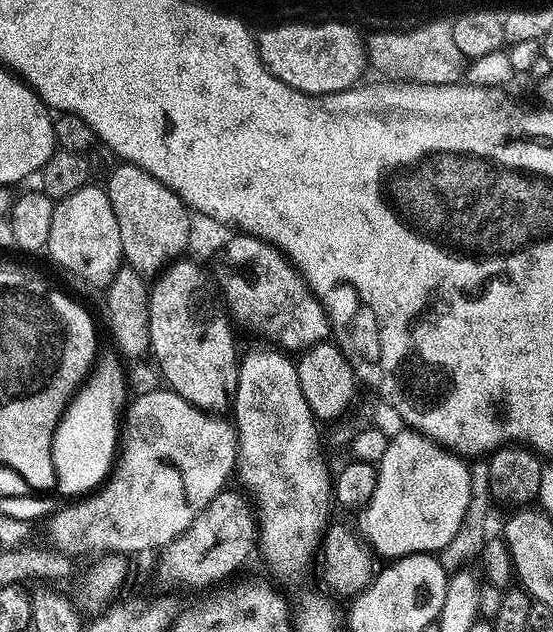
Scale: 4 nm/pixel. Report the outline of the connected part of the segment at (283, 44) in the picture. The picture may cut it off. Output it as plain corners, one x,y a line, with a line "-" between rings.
316,25
315,29
311,27
302,27
302,26
287,26
279,30
271,30
268,34
264,35
262,40
256,40
256,46
260,50
260,58
264,62
264,67
269,70
274,77
279,80
282,84
286,84
290,88
294,88
298,92
303,94
310,94
313,96
319,96
321,94
337,94
343,90
351,90
361,81
361,76
358,75
357,71
360,70
361,64
361,55
360,55
360,45
359,42
356,42
355,35
352,34
351,30
346,30
342,26
323,26

